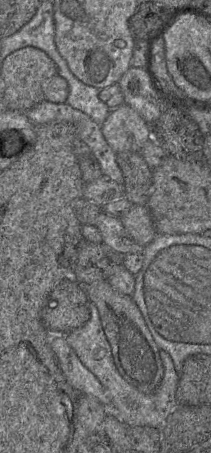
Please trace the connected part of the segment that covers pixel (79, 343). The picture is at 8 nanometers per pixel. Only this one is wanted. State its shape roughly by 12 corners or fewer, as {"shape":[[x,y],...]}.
{"shape":[[99,311],[65,340],[109,395],[128,428],[161,429],[180,406],[179,373],[159,352],[164,375],[151,394],[117,371]]}

